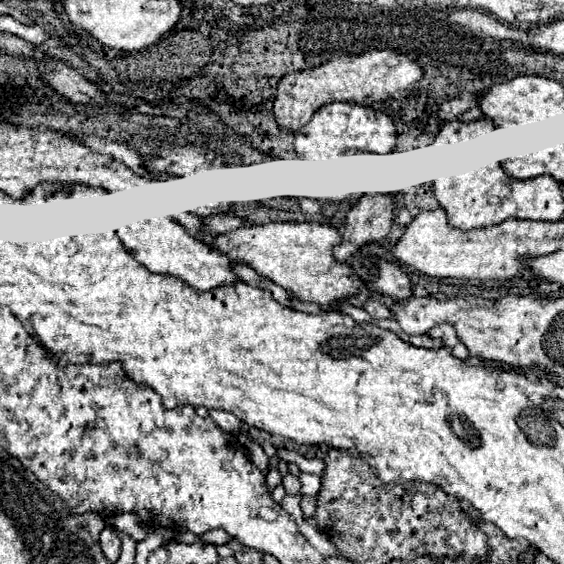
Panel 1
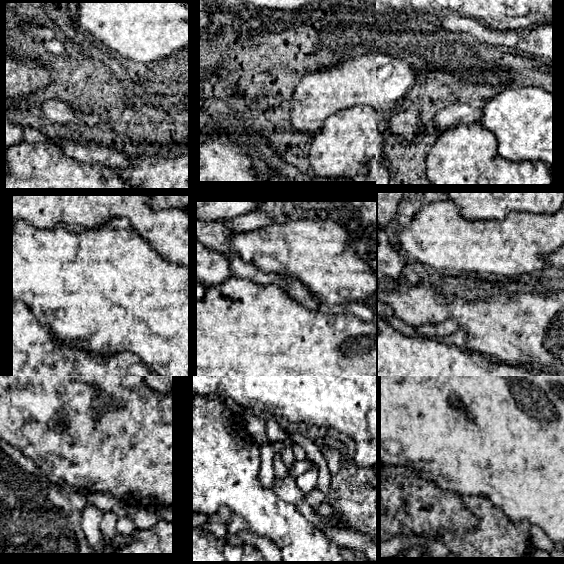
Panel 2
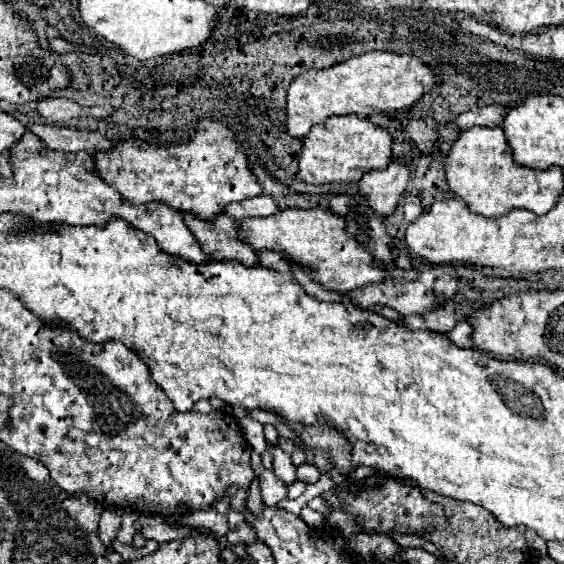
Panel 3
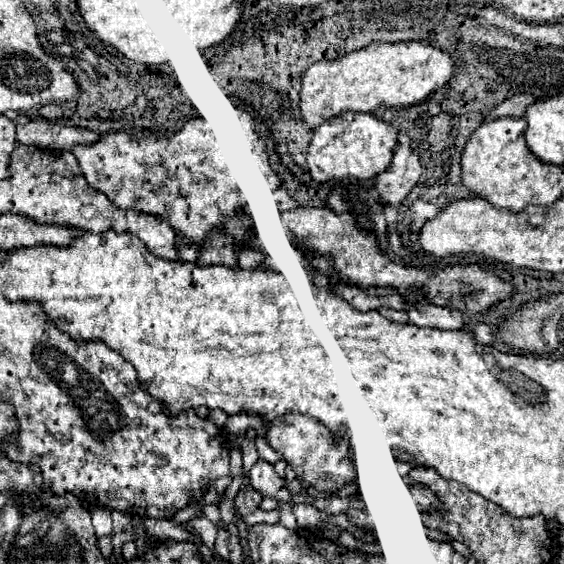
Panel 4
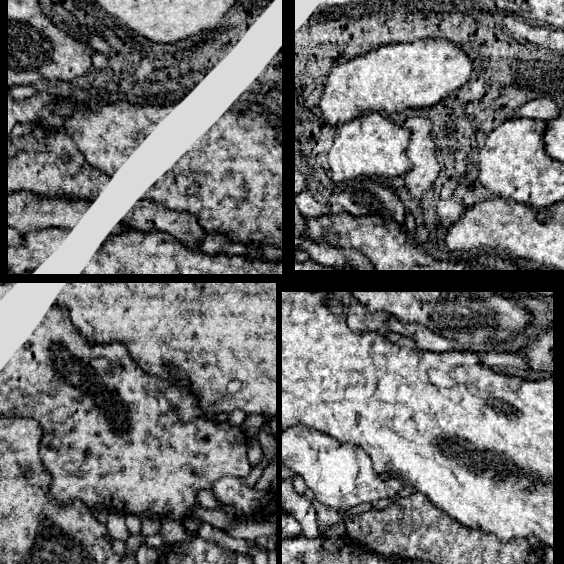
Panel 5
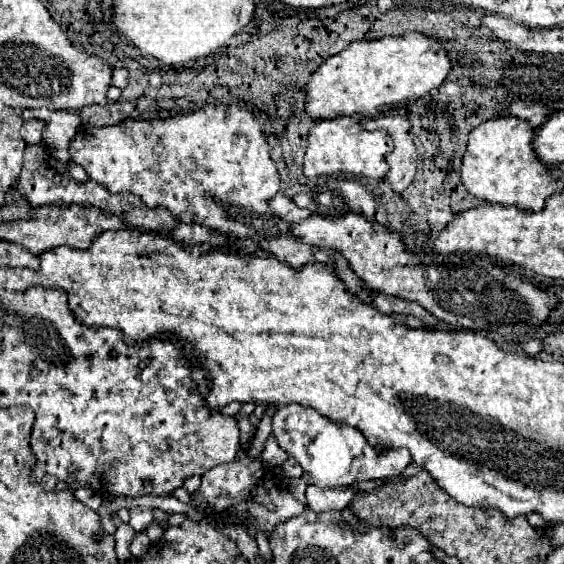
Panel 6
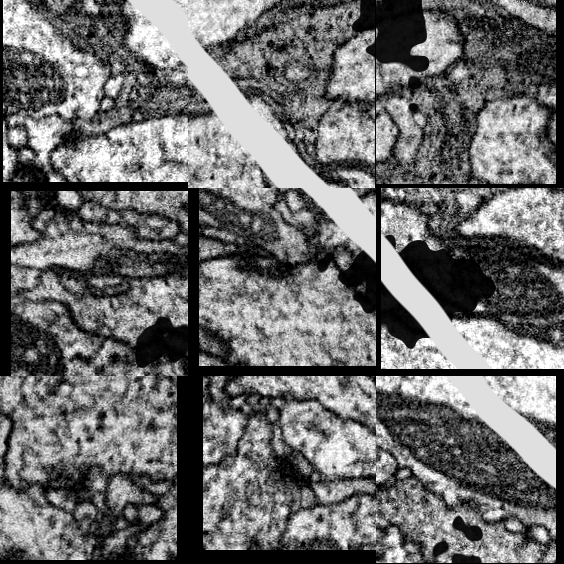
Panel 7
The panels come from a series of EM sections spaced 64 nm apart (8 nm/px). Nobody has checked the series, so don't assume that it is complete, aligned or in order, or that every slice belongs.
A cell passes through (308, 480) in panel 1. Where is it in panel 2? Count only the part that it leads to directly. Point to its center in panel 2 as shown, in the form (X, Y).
(308, 480)

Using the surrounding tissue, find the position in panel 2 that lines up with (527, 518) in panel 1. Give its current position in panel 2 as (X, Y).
(530, 502)

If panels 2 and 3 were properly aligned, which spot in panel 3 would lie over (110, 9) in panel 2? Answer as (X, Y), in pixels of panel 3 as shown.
(104, 6)

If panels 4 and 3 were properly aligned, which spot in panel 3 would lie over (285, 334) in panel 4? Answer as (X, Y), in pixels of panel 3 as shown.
(294, 330)

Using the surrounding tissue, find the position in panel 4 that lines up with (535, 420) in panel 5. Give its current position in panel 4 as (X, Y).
(549, 396)

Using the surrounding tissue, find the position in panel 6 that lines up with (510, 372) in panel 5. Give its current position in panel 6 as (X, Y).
(512, 354)

